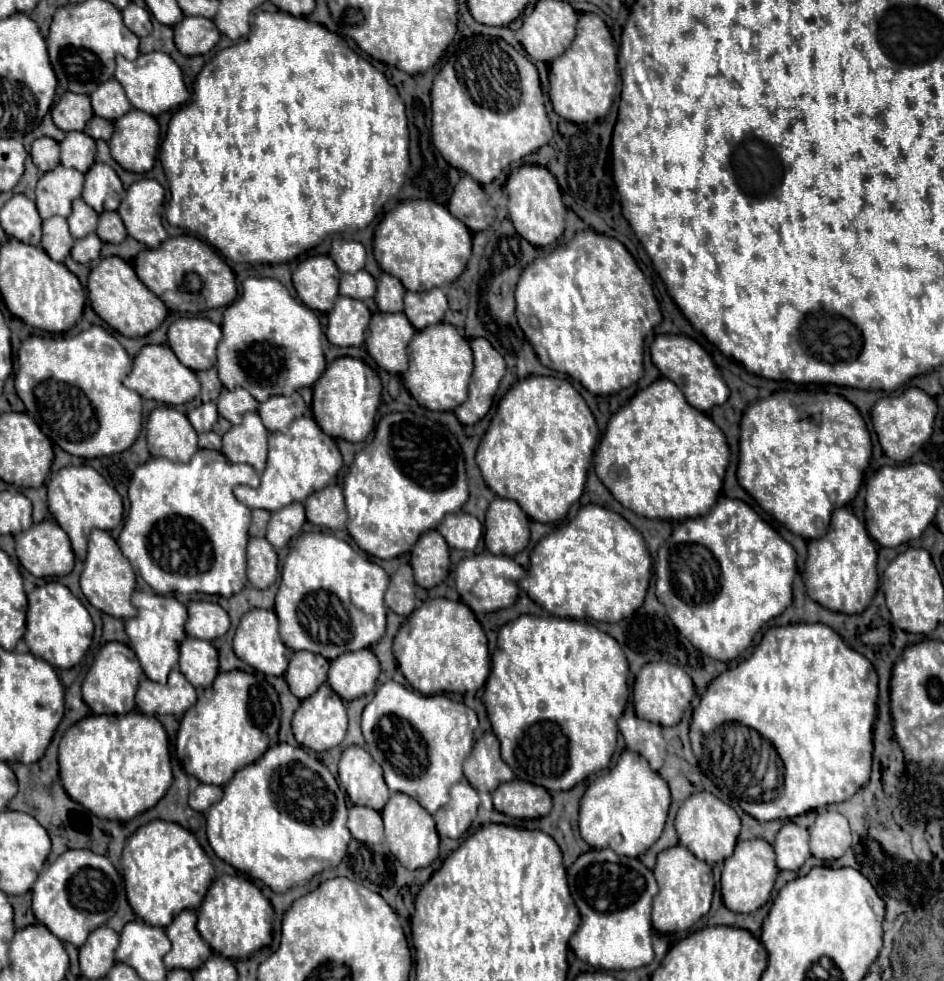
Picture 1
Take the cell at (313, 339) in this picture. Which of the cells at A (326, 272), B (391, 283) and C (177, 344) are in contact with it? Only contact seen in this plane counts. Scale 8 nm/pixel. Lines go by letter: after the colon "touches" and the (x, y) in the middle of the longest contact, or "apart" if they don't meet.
A: touches (305, 304)
B: apart
C: touches (217, 345)

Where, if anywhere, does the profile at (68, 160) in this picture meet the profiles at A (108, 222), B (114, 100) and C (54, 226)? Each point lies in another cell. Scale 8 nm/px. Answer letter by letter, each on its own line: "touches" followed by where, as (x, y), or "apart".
A: apart
B: apart
C: apart

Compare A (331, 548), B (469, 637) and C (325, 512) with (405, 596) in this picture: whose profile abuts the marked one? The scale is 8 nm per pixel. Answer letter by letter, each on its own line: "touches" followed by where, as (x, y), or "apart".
A: touches (385, 592)
B: touches (411, 612)
C: apart

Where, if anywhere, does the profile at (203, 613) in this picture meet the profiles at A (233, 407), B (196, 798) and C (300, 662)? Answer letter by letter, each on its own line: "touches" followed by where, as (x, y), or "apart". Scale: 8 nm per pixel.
A: apart
B: apart
C: apart

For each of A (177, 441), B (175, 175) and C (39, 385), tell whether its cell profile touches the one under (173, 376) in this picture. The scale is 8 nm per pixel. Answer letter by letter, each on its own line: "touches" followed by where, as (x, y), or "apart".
A: touches (166, 405)
B: apart
C: touches (131, 388)

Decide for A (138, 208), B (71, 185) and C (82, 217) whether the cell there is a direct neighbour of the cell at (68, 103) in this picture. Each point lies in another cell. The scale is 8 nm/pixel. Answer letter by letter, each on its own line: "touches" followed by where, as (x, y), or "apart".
A: apart
B: apart
C: apart

